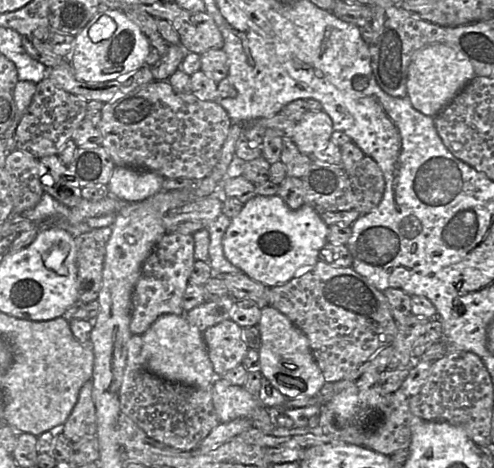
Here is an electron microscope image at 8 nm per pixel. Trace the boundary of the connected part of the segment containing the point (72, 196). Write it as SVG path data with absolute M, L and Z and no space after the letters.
M57 155L39 159L39 177L44 192L65 206L74 207L82 199L82 188L77 185L68 166Z

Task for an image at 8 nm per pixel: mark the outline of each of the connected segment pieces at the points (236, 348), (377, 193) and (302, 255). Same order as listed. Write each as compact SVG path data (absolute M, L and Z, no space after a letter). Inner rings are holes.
M230 319L206 329L203 339L216 377L242 364L249 350L243 328Z
M366 155L346 171L361 215L367 214L382 199L385 190L383 174L375 160Z
M255 195L243 204L241 211L231 219L223 236L223 252L227 260L251 279L271 288L282 285L301 271L312 268L319 260L320 249L328 243L328 226L308 204L299 209L290 209L280 196Z

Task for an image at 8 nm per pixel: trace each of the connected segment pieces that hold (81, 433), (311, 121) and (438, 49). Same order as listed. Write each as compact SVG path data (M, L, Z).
M92 379L82 386L78 401L63 424L62 432L72 443L88 436L96 436L96 409L93 401Z
M308 110L296 123L291 139L302 154L311 156L326 146L332 132L331 118L324 110Z
M442 43L430 44L417 51L412 58L408 69L406 97L414 109L426 116L435 117L475 77L470 60L461 51Z

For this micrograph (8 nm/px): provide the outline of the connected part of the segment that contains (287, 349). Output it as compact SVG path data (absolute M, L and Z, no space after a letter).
M271 305L261 309L257 325L261 336L260 372L288 399L316 397L326 381L315 361L307 336L289 318Z

